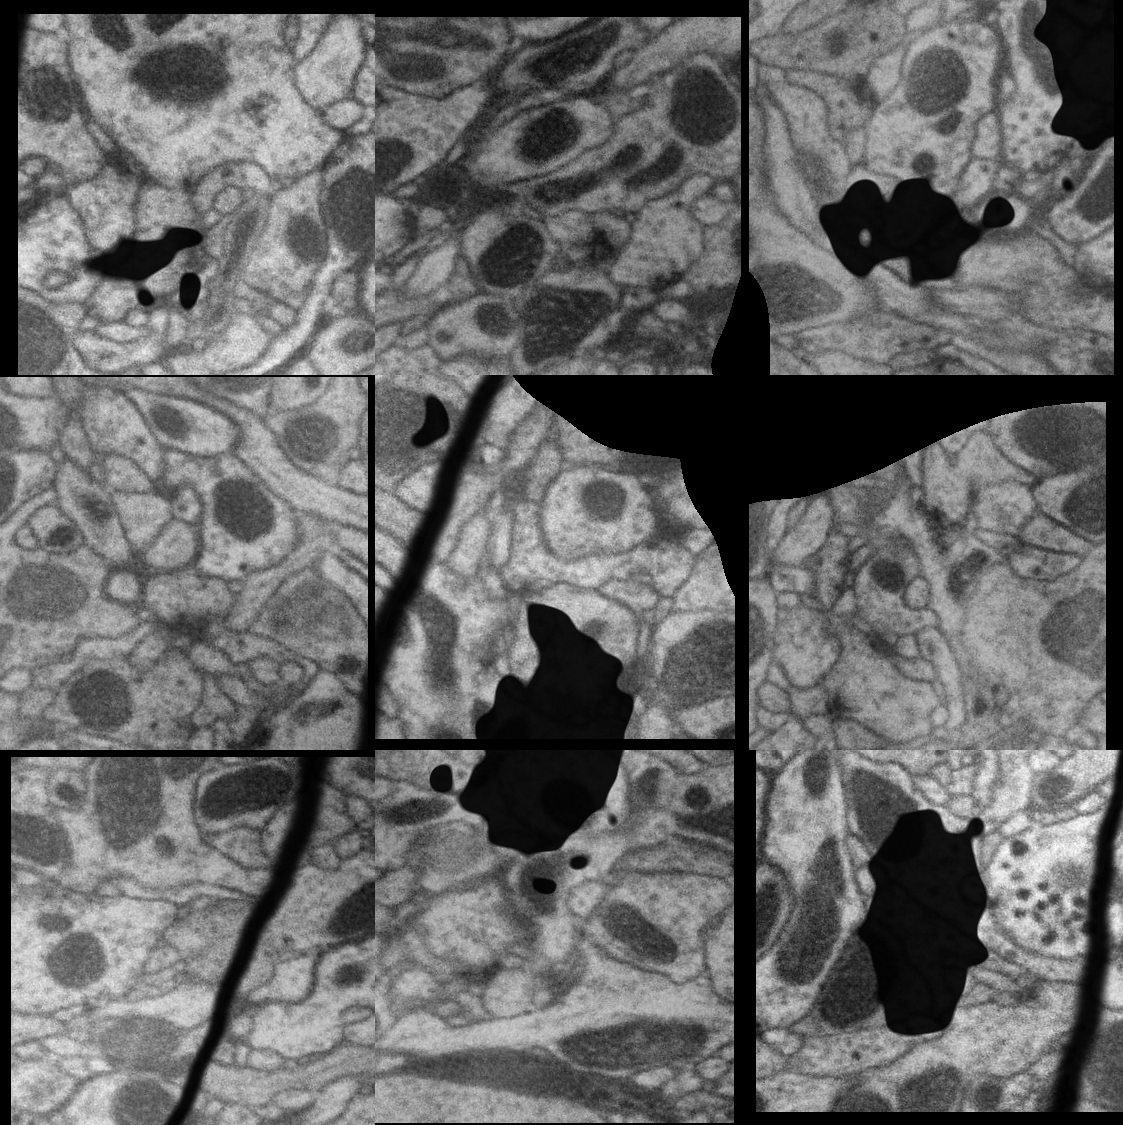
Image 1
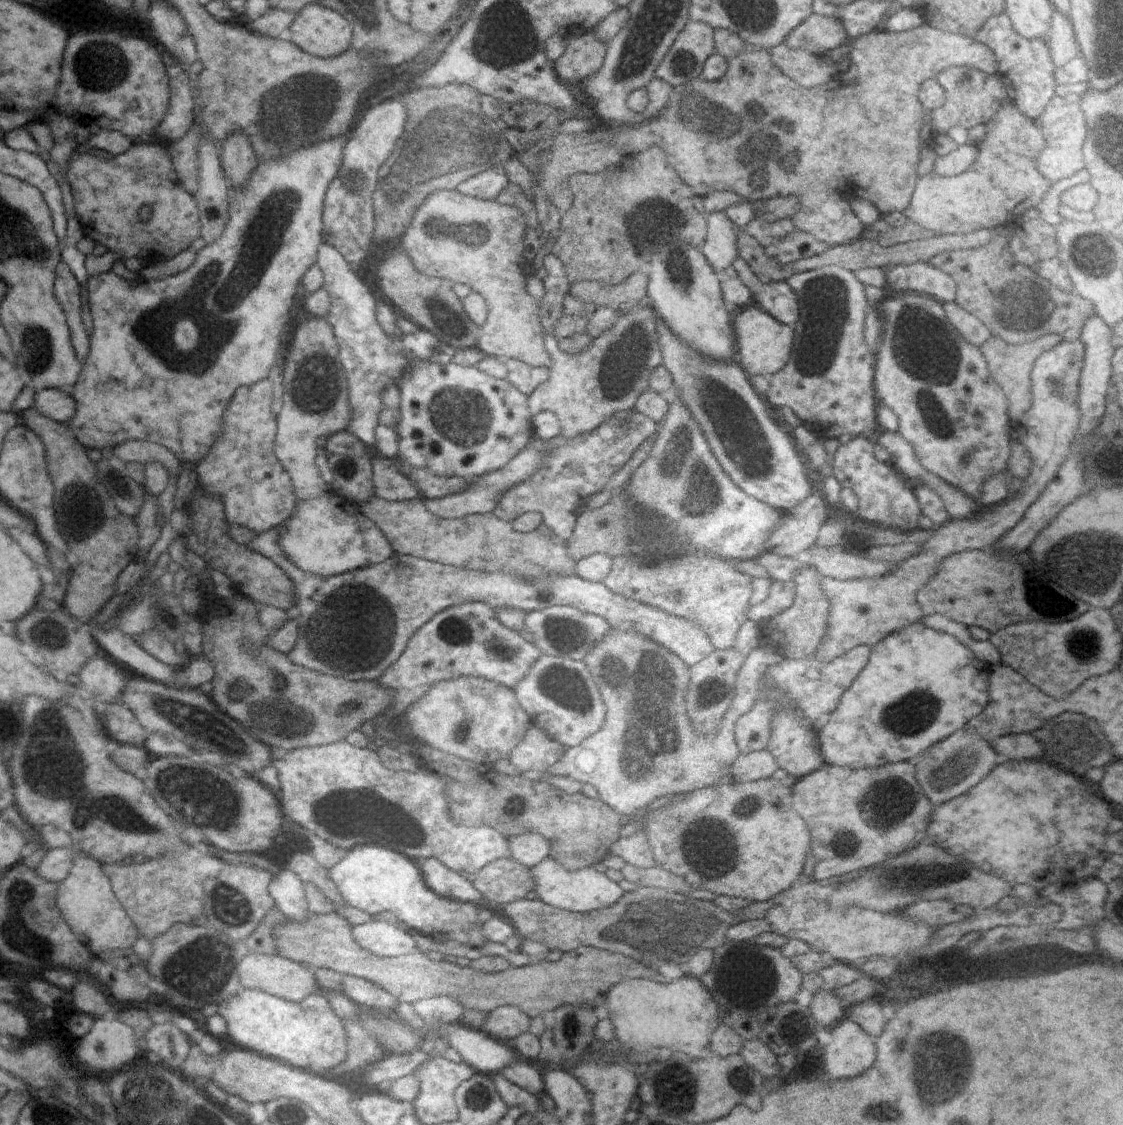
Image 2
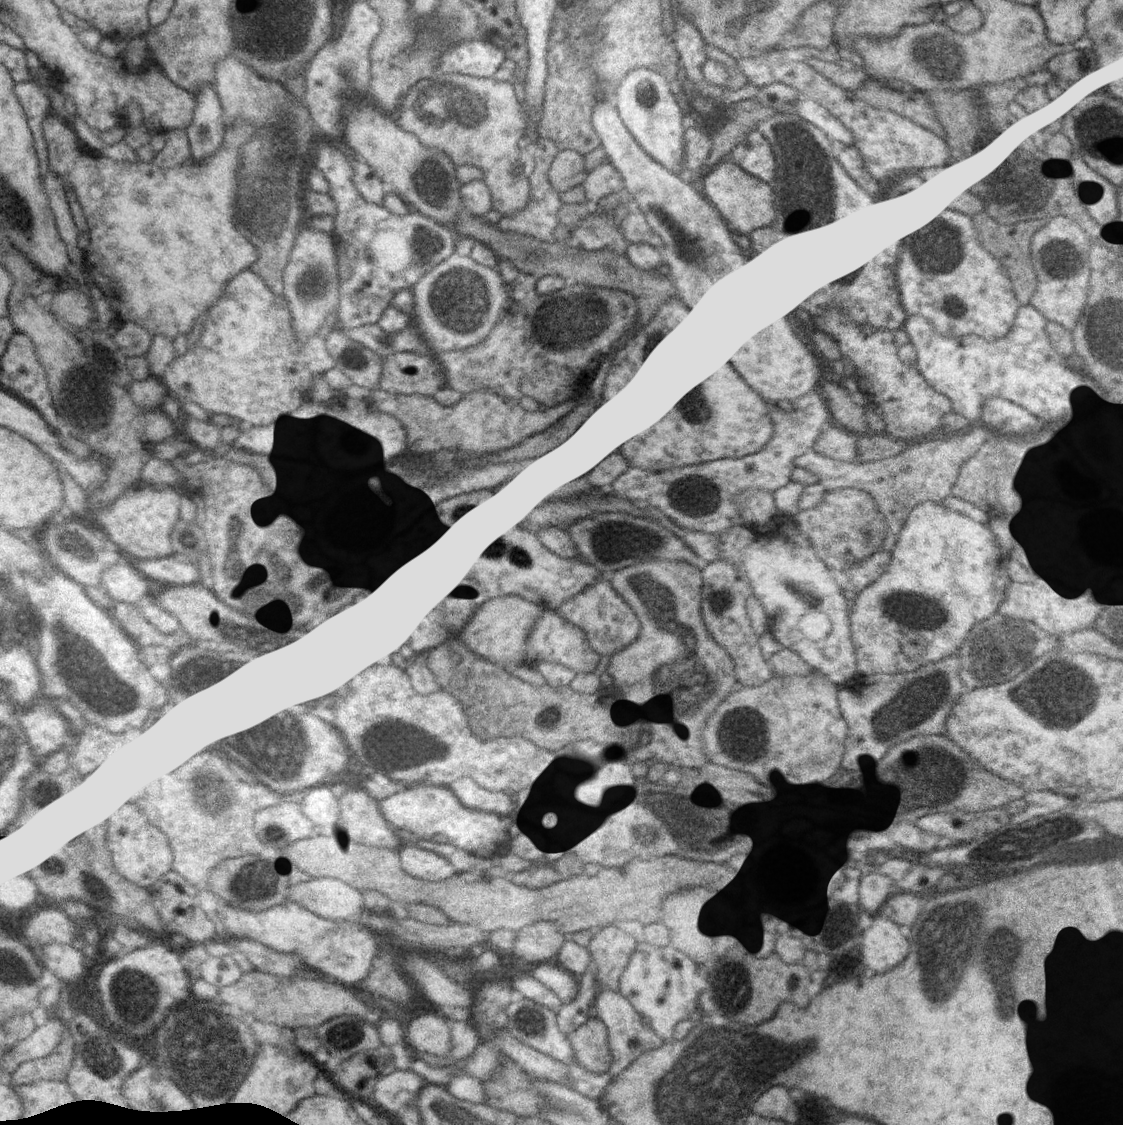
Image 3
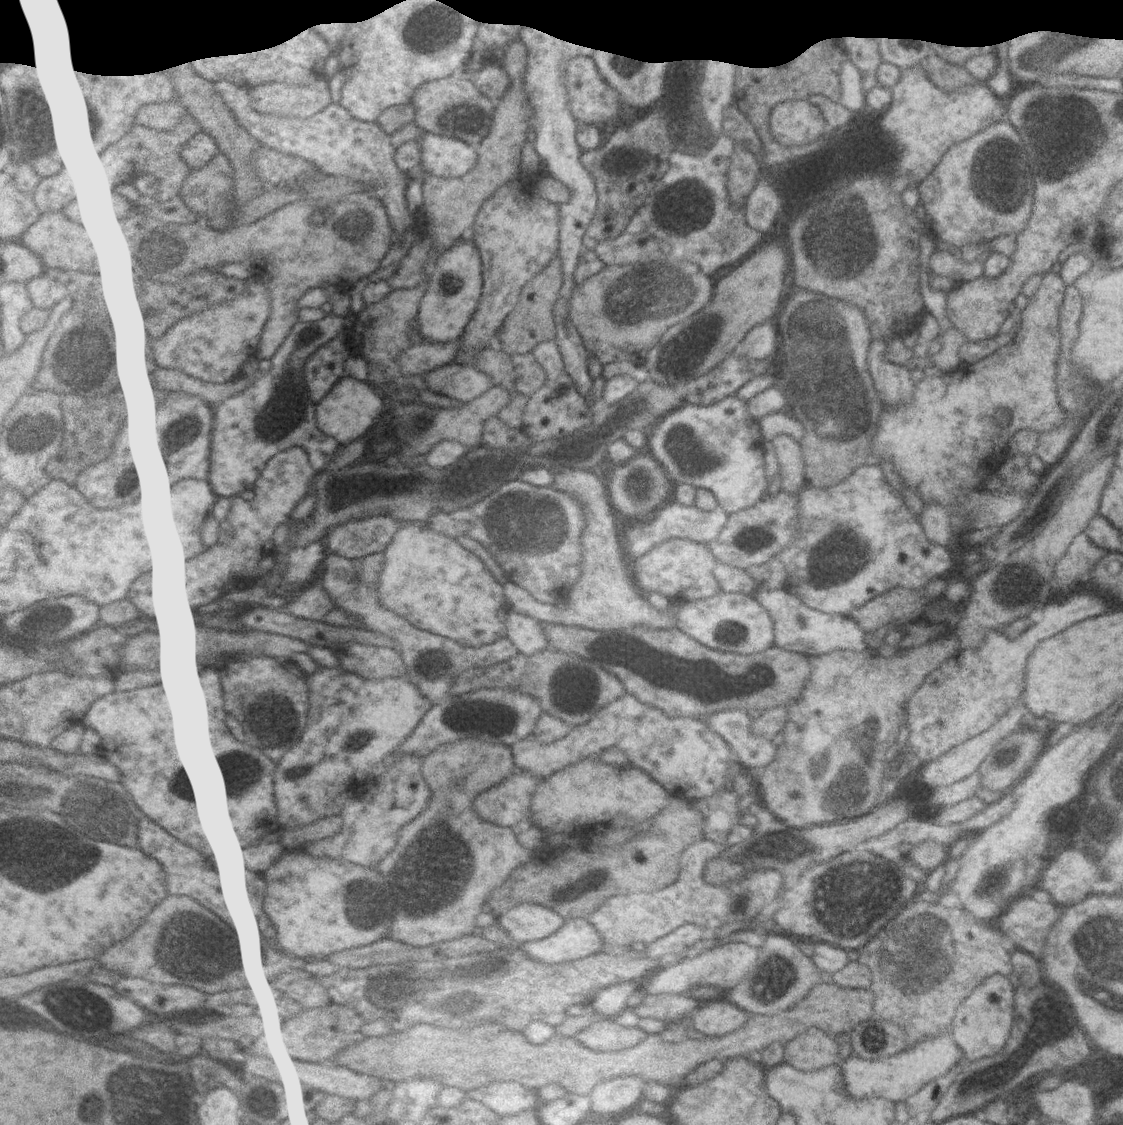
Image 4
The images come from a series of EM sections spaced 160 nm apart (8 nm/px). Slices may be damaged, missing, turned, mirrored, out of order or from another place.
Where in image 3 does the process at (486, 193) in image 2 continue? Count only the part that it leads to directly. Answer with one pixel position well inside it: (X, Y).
(479, 57)

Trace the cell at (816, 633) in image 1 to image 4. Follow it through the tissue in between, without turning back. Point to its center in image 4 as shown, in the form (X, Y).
(0, 212)

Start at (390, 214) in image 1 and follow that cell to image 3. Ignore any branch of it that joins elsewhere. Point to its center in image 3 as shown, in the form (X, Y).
(427, 811)

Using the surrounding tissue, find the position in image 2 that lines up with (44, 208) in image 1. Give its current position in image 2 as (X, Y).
(315, 491)

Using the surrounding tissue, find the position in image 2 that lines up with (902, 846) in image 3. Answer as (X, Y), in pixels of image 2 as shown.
(865, 949)

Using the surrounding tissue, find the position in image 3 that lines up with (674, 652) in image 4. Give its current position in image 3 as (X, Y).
(428, 459)

